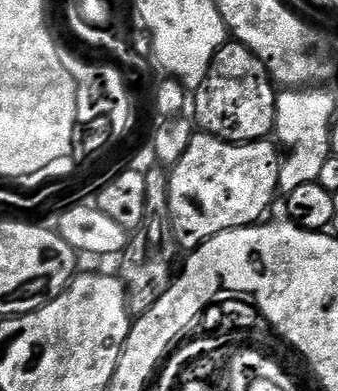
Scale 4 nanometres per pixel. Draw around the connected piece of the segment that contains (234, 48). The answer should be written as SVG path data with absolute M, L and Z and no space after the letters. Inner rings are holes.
M229 40L215 54L211 71L194 91L195 118L198 129L226 142L261 142L275 129L277 87L267 74L265 64L240 42Z

